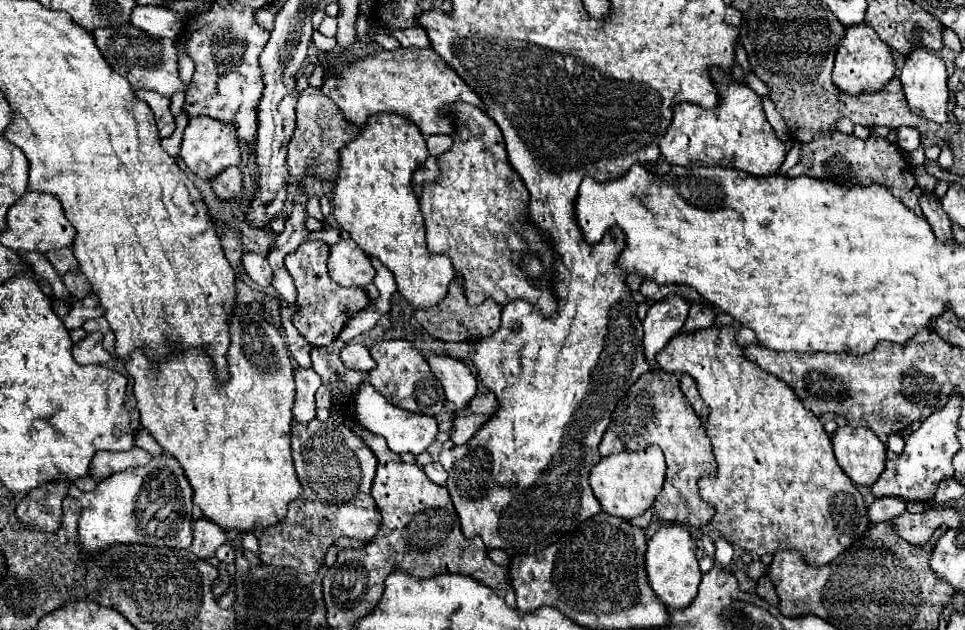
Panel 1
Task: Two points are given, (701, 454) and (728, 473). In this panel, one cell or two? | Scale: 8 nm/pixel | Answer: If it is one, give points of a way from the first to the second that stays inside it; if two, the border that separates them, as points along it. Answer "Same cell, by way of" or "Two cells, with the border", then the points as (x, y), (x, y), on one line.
Two cells, with the border (704, 427), (706, 435), (709, 436), (712, 444), (712, 453), (716, 467), (711, 473), (700, 477), (698, 486)

